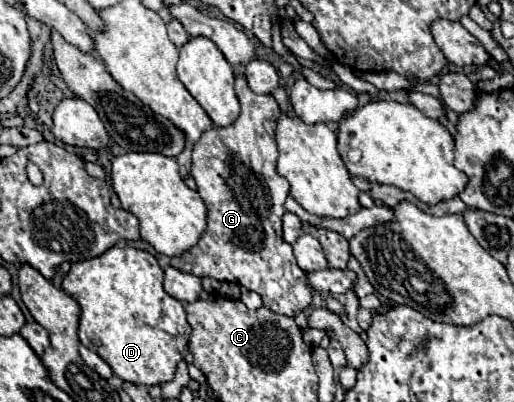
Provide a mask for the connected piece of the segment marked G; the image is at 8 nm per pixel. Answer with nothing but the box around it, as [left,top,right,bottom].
[172,73,312,317]

